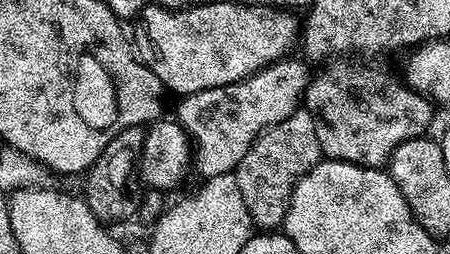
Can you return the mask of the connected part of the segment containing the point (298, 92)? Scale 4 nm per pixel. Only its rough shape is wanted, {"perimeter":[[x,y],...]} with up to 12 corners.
{"perimeter":[[289,55],[187,93],[175,120],[202,178],[233,173],[259,134],[302,108]]}

